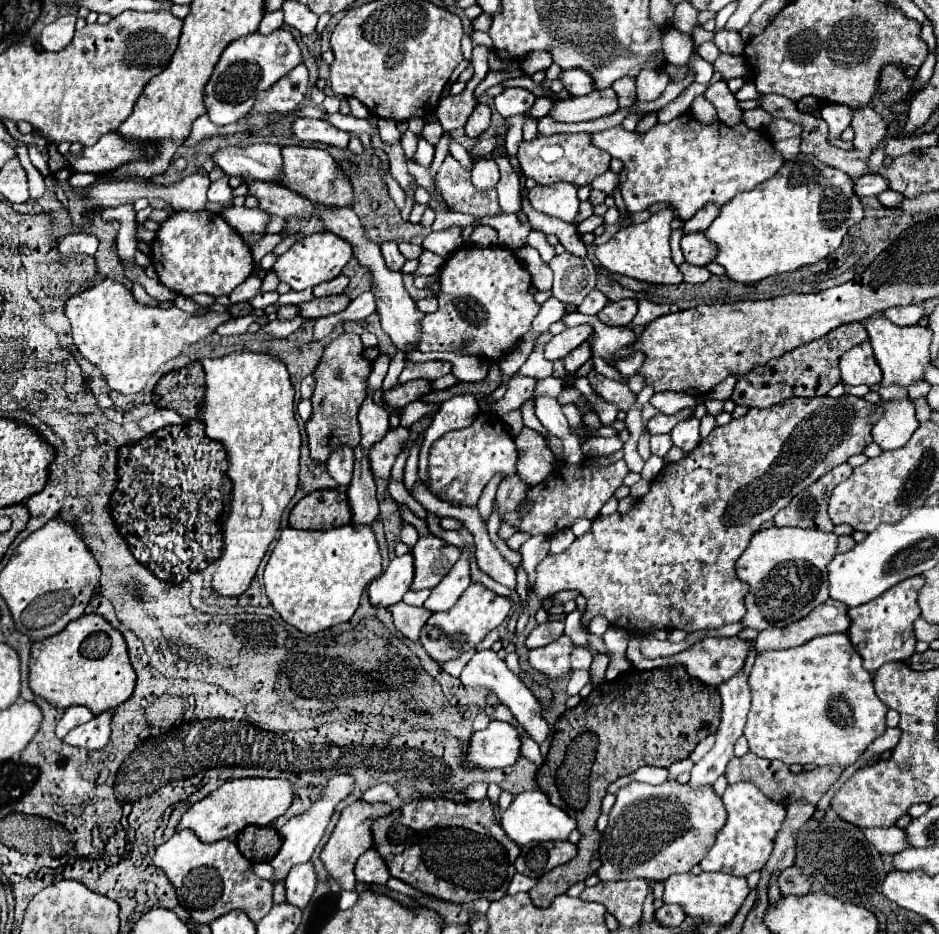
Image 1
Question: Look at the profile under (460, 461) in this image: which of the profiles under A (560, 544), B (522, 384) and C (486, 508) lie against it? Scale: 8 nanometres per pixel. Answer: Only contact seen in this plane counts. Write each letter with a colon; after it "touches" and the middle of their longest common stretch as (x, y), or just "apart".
A: apart
B: touches (494, 414)
C: touches (486, 485)

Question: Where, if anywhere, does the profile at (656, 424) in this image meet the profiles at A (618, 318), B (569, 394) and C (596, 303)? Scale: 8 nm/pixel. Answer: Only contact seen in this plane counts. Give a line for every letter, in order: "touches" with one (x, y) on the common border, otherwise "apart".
A: apart
B: apart
C: apart

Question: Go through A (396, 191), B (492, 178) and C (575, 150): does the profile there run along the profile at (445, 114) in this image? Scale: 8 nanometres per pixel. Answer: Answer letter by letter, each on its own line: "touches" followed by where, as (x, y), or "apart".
A: apart
B: apart
C: apart

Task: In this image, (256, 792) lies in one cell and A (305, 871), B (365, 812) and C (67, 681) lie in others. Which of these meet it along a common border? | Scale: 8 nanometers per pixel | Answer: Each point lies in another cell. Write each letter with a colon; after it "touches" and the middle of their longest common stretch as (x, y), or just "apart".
A: apart
B: apart
C: apart

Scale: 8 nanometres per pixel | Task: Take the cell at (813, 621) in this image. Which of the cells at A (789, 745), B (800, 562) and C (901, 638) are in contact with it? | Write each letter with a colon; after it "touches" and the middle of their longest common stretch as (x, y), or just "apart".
A: touches (802, 643)
B: touches (795, 621)
C: touches (849, 619)

